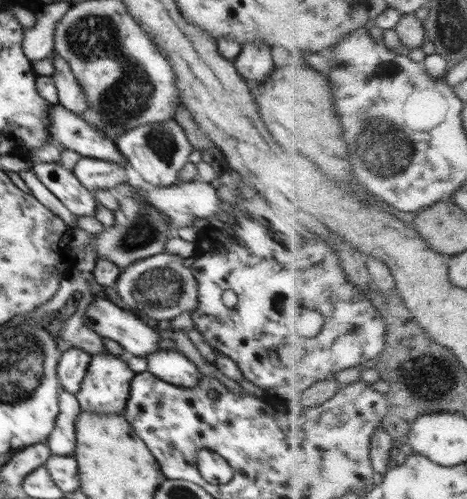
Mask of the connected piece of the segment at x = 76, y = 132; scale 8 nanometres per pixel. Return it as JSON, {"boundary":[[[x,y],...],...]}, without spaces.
{"boundary":[[[50,105],[49,131],[60,149],[71,149],[81,157],[107,160],[127,168],[127,159],[119,151],[116,141],[63,105]]]}

